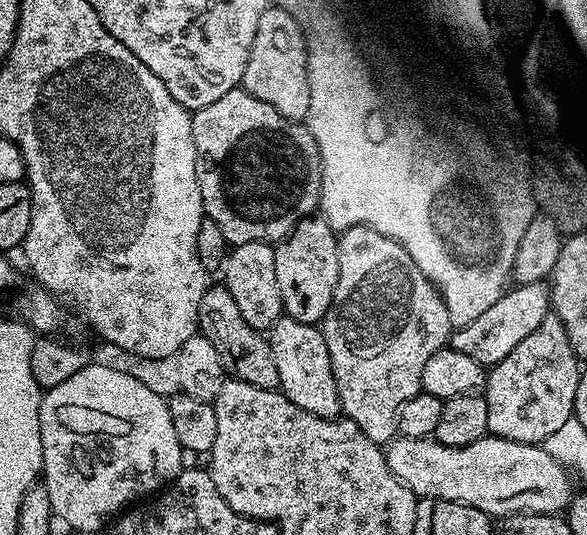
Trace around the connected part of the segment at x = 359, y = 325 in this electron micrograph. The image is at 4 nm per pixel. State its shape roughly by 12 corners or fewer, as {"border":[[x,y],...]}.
{"border":[[353,226],[319,329],[344,417],[398,437],[454,325],[397,242]]}

